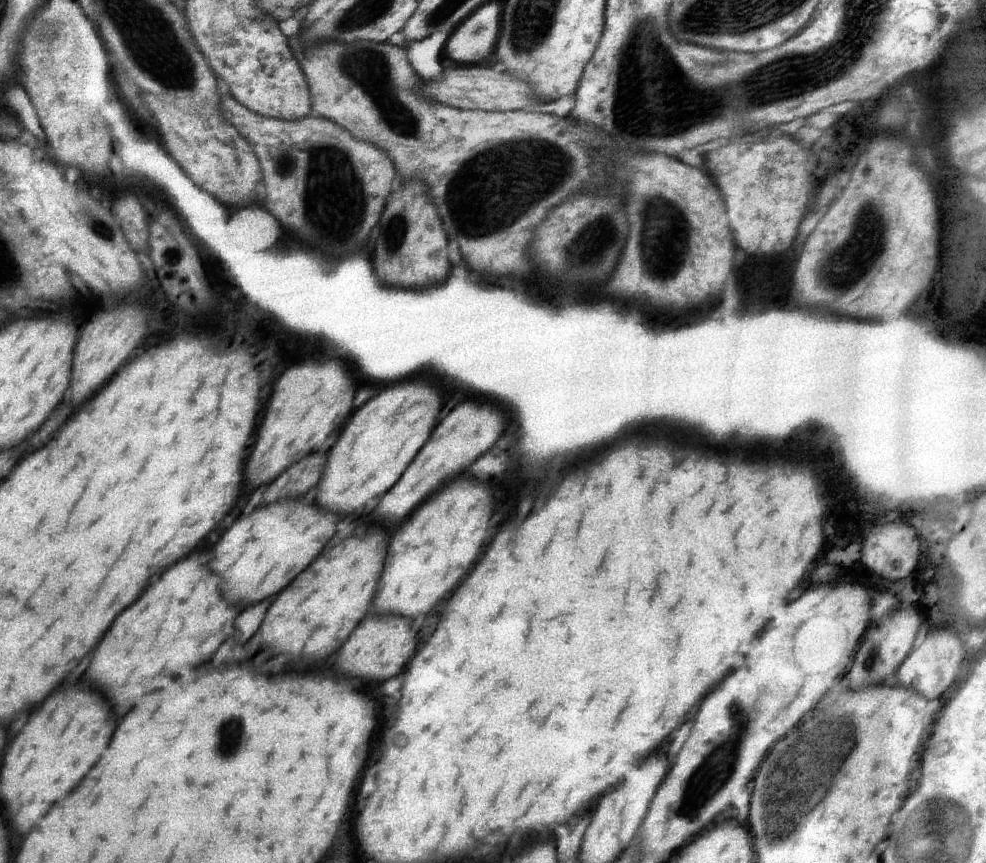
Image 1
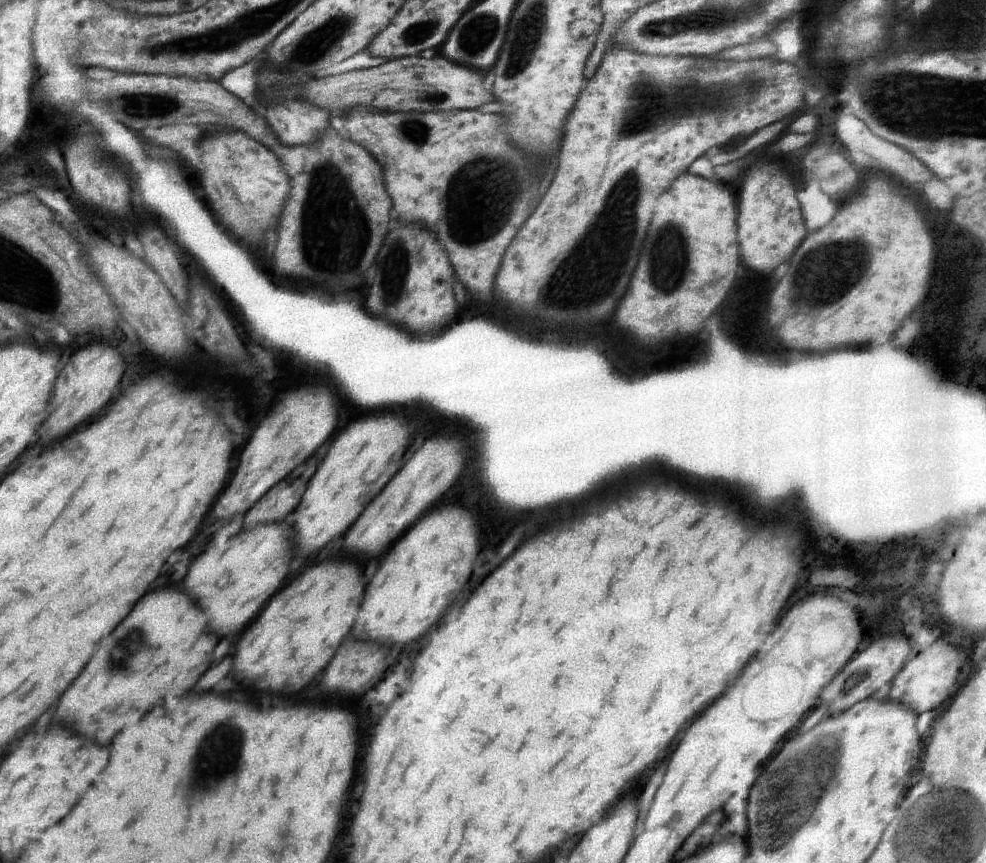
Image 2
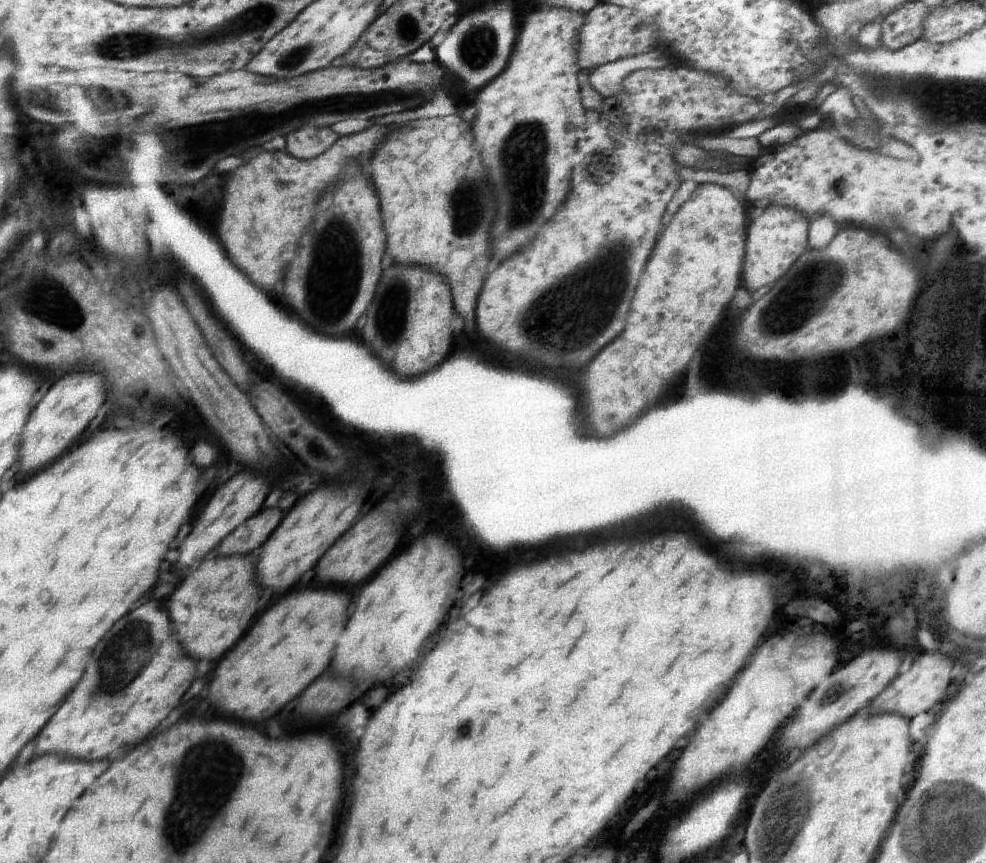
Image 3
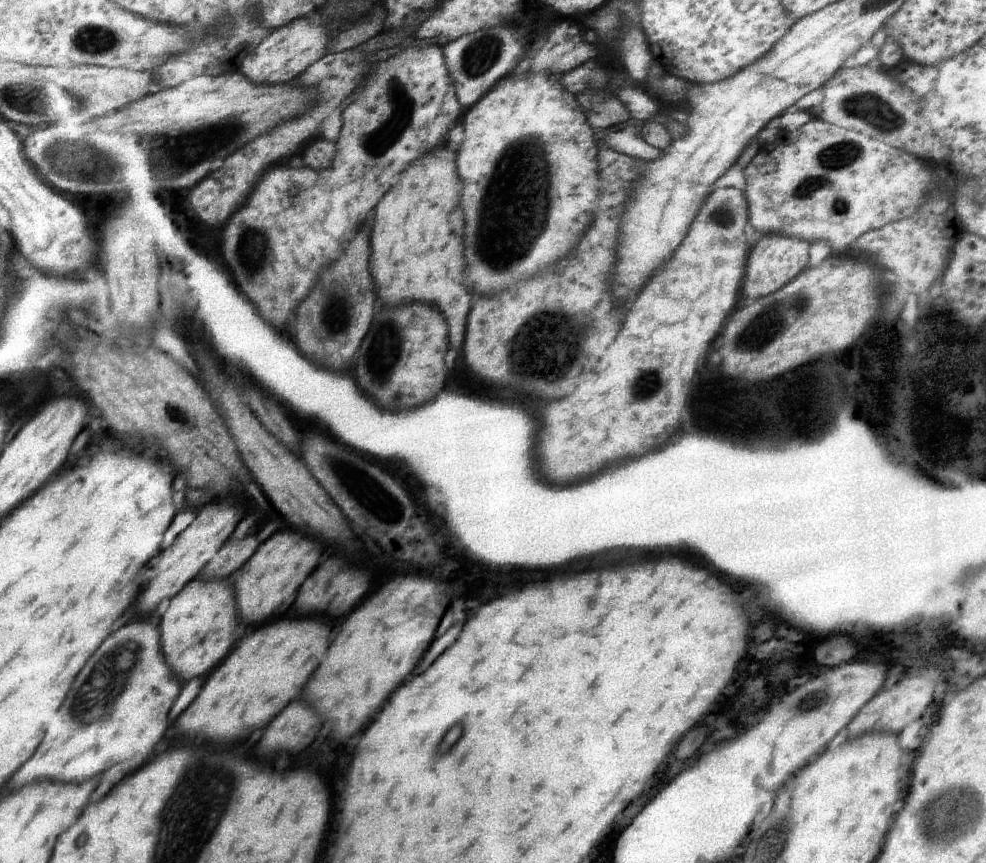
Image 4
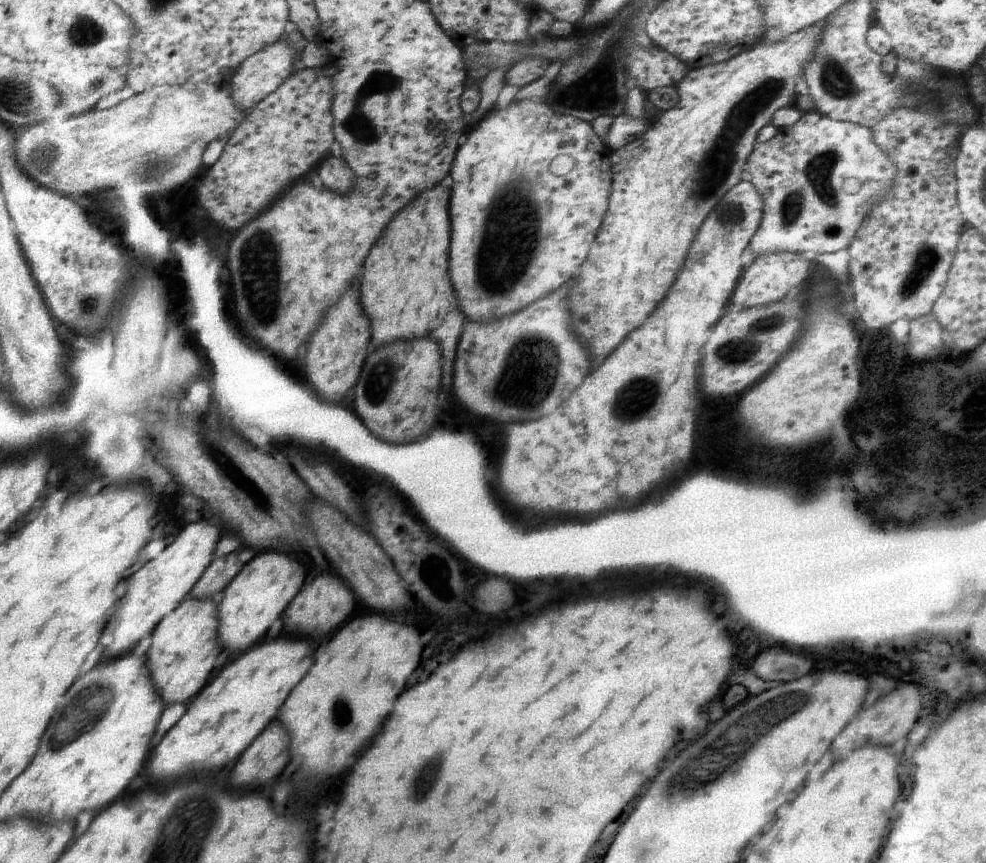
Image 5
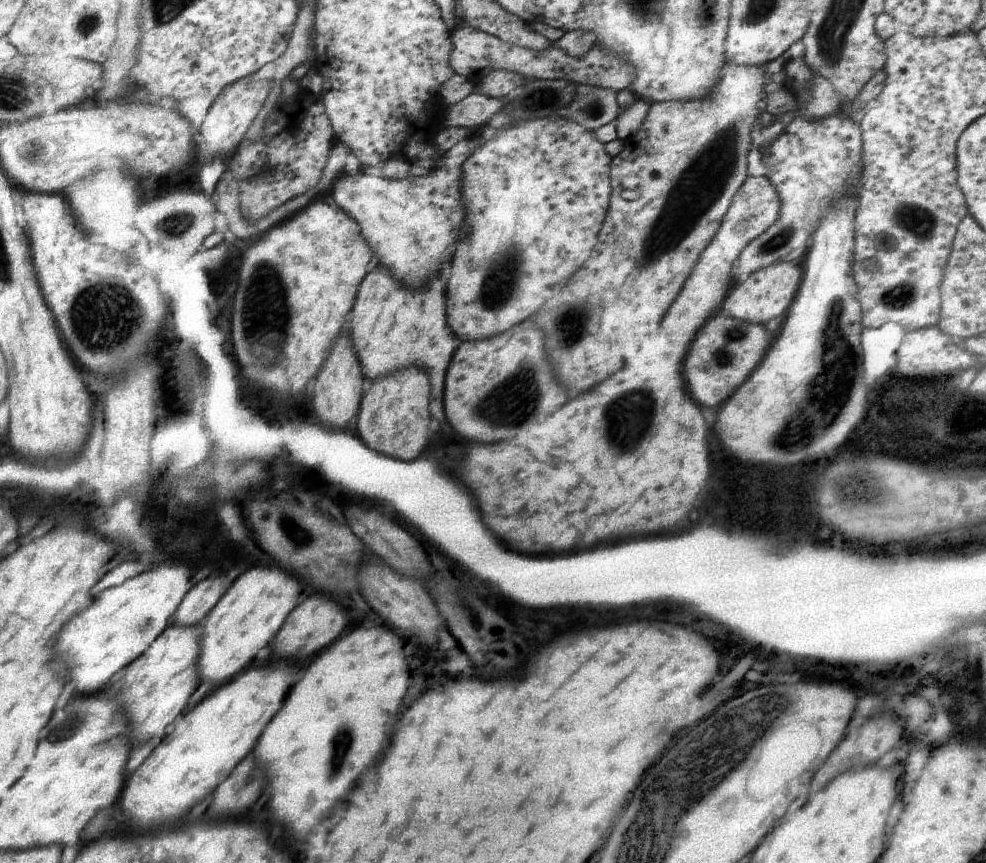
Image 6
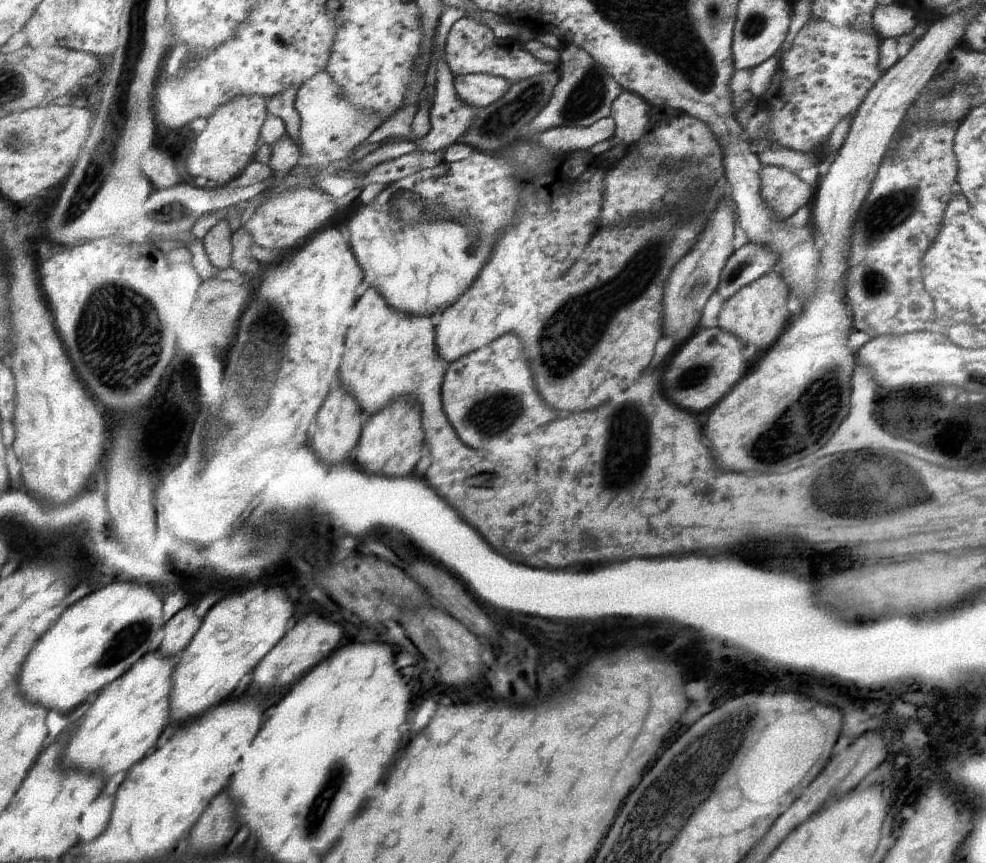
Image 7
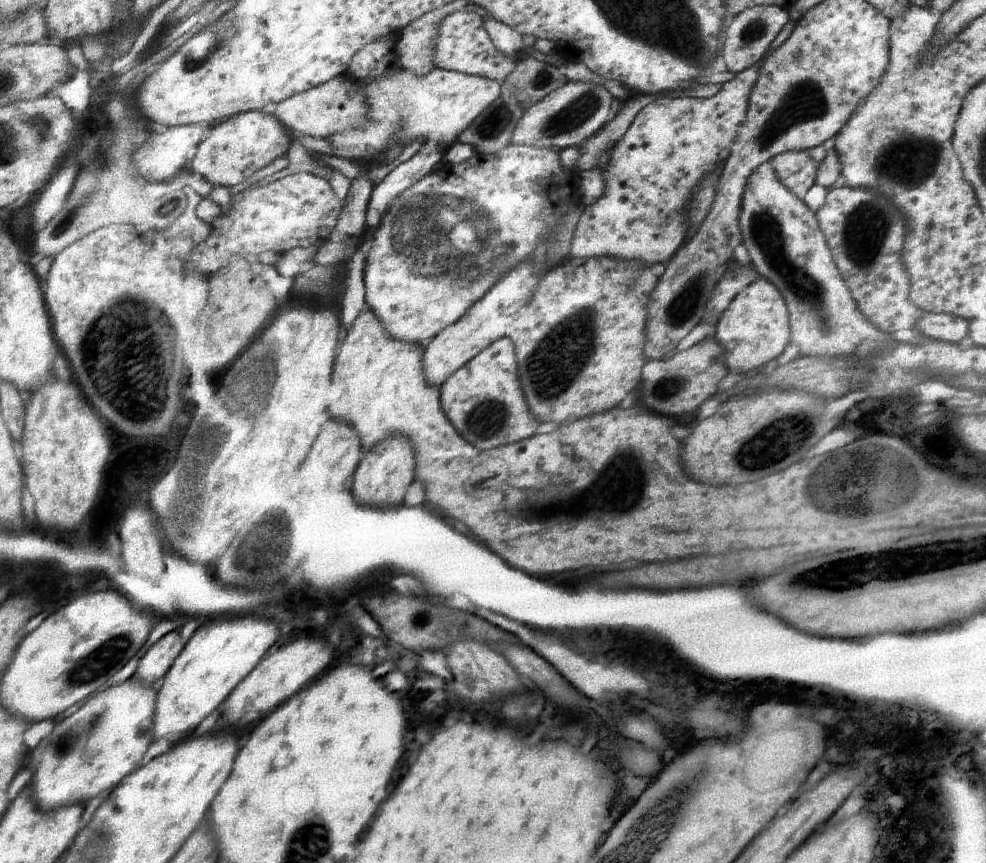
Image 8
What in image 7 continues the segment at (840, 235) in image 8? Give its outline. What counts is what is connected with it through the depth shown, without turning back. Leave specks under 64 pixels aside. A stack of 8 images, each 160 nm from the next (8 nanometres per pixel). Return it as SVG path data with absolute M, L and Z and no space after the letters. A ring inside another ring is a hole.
M918 117L909 122L905 129L900 133L897 132L893 144L893 148L885 155L885 159L881 162L877 176L872 183L868 196L862 203L861 209L858 210L856 220L850 237L850 250L849 254L849 274L845 280L846 296L849 302L851 316L853 318L854 330L862 330L871 337L880 335L890 335L911 332L926 332L932 331L937 328L935 320L935 306L933 298L926 290L922 273L921 273L921 260L927 254L929 246L935 241L940 229L942 228L943 217L945 216L946 207L949 205L950 199L955 194L957 188L957 160L953 151L953 140L957 133L957 128L961 125L962 120L946 121L946 122L930 122L926 117Z

